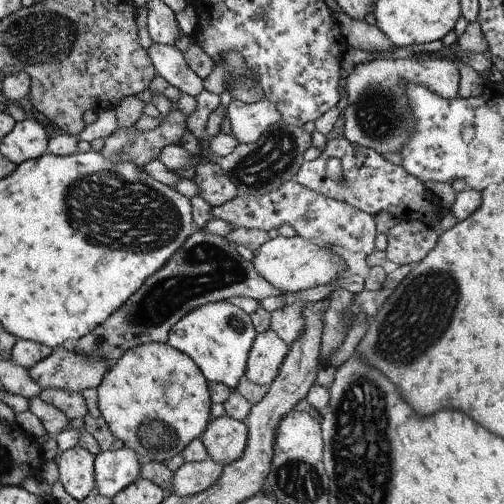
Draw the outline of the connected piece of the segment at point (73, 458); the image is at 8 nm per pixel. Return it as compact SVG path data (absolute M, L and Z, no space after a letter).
M75 445L60 451L55 463L58 480L71 498L81 501L88 494L94 493L94 455L88 450Z

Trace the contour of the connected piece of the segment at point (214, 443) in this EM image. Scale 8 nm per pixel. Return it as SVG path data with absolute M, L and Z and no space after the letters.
M224 416L211 418L199 437L208 458L224 467L241 458L247 433L245 422Z

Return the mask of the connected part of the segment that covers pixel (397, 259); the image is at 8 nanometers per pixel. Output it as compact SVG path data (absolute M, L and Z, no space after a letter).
M399 221L386 232L386 260L399 267L411 267L418 263L435 246L439 235L435 227L421 221Z

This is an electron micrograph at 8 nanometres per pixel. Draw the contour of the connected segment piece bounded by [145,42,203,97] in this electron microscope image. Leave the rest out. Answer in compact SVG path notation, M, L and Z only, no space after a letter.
M151 42L145 52L157 76L161 76L173 88L193 97L203 90L202 79L189 70L183 60L182 52L173 44L167 46L167 44Z

